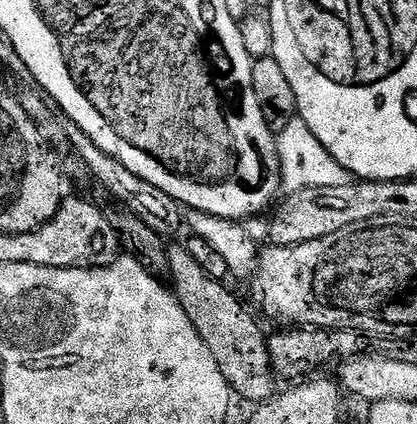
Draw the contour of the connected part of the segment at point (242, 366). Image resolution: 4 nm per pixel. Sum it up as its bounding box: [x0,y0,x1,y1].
[167,242,278,406]

